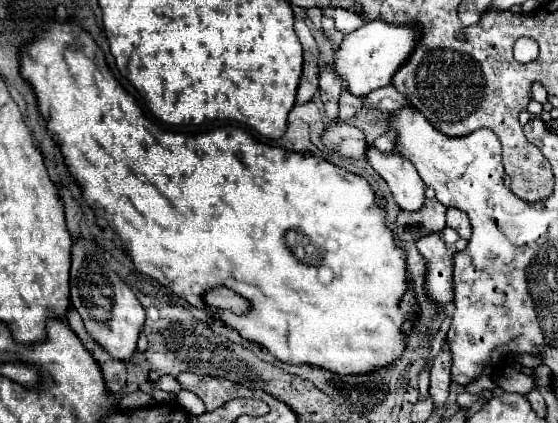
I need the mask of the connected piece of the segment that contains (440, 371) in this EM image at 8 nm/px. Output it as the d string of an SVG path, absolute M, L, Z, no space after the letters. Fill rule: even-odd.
M440 351L436 355L436 359L432 361L432 369L430 369L430 397L434 401L434 407L442 407L446 403L446 399L448 399L450 365L452 365L450 351Z

